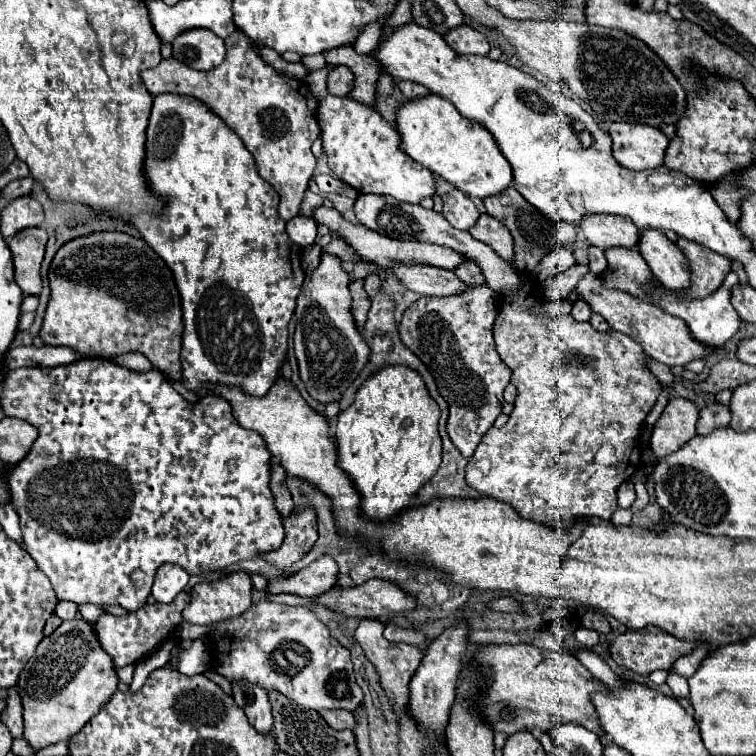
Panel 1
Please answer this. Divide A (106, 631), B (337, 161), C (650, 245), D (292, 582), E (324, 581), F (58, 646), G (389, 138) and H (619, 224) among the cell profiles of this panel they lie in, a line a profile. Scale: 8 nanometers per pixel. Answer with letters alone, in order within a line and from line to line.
A
B G
C
D E
F
H

